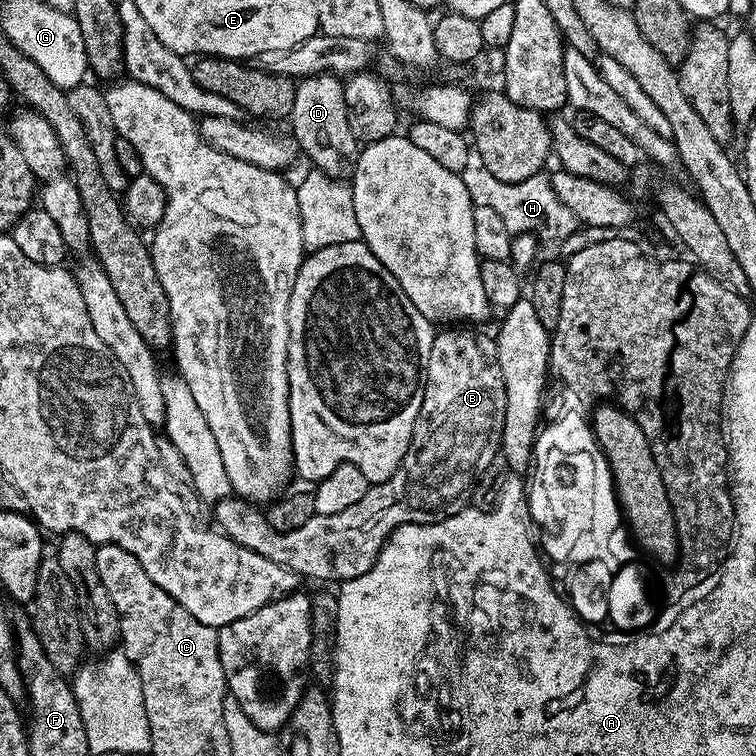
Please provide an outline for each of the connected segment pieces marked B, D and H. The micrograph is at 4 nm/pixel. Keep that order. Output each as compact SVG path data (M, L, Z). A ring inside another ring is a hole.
M448 326L433 335L430 354L422 364L422 410L418 410L406 458L402 458L398 470L390 479L381 484L371 485L366 490L366 495L354 502L354 506L341 510L338 514L314 515L304 526L289 532L279 532L274 526L270 526L265 513L247 500L219 500L214 505L215 527L234 542L246 546L246 550L254 550L262 554L262 558L270 558L270 562L286 566L301 578L313 576L316 580L343 582L366 574L366 570L374 566L382 546L388 541L390 534L398 530L398 526L437 524L439 520L450 518L469 507L468 491L471 488L473 491L477 481L487 473L484 471L501 455L502 426L506 418L506 388L502 370L496 361L495 339L484 332L475 332L472 328L475 327Z
M331 74L323 76L305 76L296 85L294 110L290 110L287 119L292 123L290 134L296 139L301 153L313 169L320 169L330 178L347 181L356 169L356 160L360 157L361 145L350 130L350 118L346 118L344 101L344 80Z
M469 147L465 169L461 172L461 176L466 183L466 190L470 194L473 207L485 206L497 211L512 235L530 233L539 241L546 240L556 244L572 235L580 227L573 211L562 204L561 199L554 193L551 179L543 173L518 183L502 182L486 170L482 154L479 154L476 148Z

